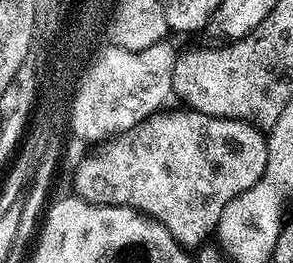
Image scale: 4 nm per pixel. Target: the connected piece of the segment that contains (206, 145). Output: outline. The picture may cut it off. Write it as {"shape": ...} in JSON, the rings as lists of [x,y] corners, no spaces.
{"shape":[[[185,111],[183,115],[161,117],[155,115],[148,120],[140,122],[138,126],[130,132],[116,136],[114,140],[106,146],[108,147],[104,153],[98,155],[97,160],[93,157],[89,158],[87,165],[79,170],[75,175],[74,196],[85,199],[94,205],[124,205],[130,209],[137,209],[144,213],[146,217],[151,217],[154,221],[160,221],[165,228],[173,234],[179,241],[180,246],[192,247],[191,245],[199,245],[207,236],[216,232],[219,220],[223,214],[223,208],[234,199],[237,195],[241,195],[245,191],[249,191],[259,180],[265,176],[267,171],[267,138],[264,130],[249,121],[238,121],[237,119],[225,119],[224,117],[210,117],[204,113],[194,111]]]}

